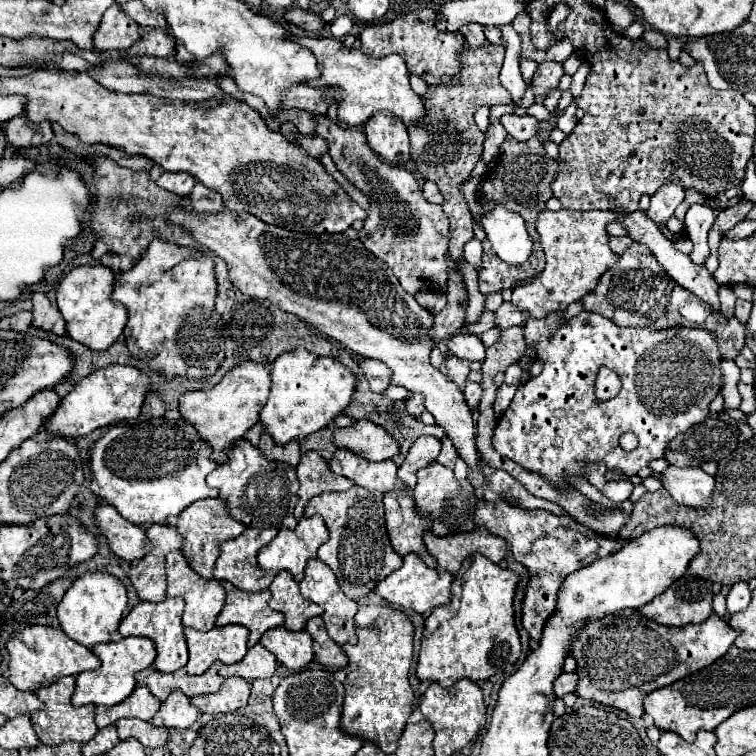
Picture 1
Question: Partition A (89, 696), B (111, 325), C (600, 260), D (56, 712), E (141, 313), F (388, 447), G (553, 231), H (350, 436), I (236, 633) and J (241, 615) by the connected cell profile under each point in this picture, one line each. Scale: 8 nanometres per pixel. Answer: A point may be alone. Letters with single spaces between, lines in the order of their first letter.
A
B
C G
D
E
F H
I
J

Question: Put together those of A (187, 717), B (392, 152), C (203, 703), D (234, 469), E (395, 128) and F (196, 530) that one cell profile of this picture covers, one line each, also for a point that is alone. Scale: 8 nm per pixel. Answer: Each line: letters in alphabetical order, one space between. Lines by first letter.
A
B E
C
D
F

